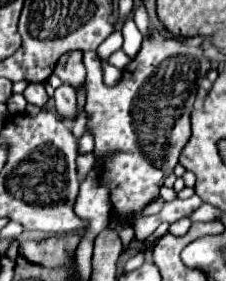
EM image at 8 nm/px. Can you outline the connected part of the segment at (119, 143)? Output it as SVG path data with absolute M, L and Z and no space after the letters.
M151 29L151 37L143 41L135 59L129 61L117 85L107 87L103 81L101 61L96 51L87 51L83 55L86 68L87 103L87 131L93 133L95 149L93 155L103 159L103 175L99 175L101 183L109 189L111 199L111 217L117 223L129 223L134 230L137 241L143 241L158 228L161 219L157 215L143 215L143 209L159 197L159 189L163 179L173 173L177 165L179 151L189 139L189 115L193 111L193 97L197 93L197 77L207 75L209 61L203 57L201 47L187 47L177 43L175 39L163 39L155 29Z

